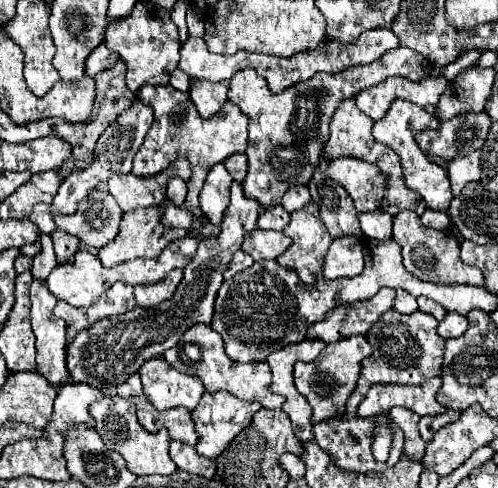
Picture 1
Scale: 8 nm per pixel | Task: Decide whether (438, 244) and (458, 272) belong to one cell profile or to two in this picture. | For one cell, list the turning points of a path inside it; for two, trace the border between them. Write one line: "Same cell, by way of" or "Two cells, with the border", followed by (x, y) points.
Same cell, by way of (445, 260)

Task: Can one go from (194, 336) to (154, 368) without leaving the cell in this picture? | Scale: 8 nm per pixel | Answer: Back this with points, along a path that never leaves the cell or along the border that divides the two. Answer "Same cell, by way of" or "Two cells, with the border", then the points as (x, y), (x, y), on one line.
Two cells, with the border (164, 356), (180, 372), (199, 377), (205, 386), (206, 392)

